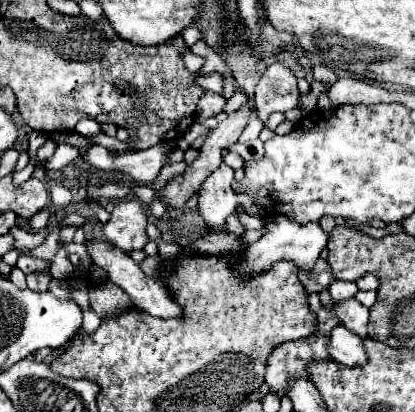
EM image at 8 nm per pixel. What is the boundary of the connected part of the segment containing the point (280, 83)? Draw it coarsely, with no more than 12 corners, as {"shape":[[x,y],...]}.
{"shape":[[270,65],[256,87],[256,115],[300,107],[296,77]]}

